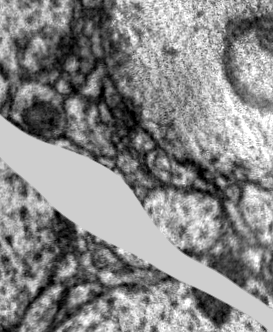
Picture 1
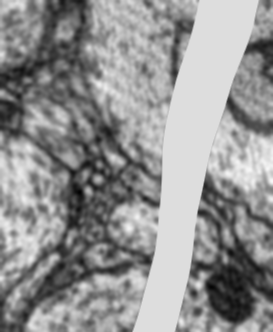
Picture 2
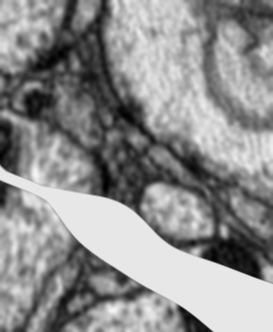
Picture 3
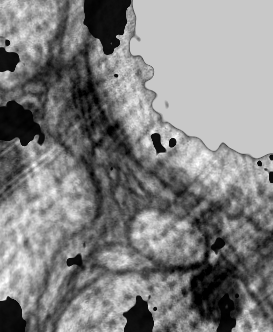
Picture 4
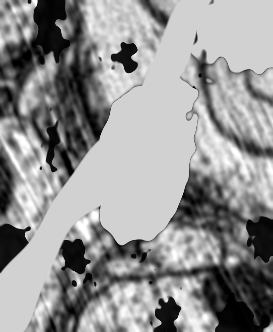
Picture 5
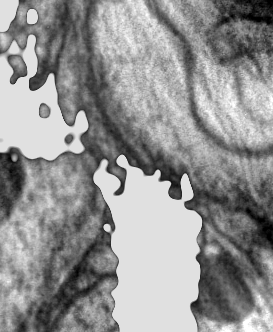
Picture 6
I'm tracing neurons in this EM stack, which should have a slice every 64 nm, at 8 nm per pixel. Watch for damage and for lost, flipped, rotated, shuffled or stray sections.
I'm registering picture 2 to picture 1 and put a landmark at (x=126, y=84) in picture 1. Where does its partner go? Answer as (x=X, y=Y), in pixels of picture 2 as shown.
(x=105, y=103)

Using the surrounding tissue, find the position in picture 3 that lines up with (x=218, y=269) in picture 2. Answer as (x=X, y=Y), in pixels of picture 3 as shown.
(x=217, y=244)

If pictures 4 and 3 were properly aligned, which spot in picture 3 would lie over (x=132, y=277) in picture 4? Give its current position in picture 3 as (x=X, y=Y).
(x=120, y=301)

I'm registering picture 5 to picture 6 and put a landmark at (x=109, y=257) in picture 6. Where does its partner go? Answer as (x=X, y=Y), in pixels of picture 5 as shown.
(x=122, y=263)

